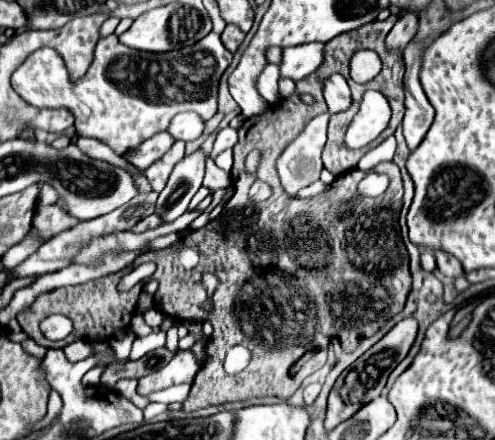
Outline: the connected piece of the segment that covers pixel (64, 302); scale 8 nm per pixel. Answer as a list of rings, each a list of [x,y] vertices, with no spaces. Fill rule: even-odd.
[[[119,271],[105,275],[105,277],[99,277],[99,279],[93,279],[93,281],[87,281],[83,285],[75,285],[75,287],[59,287],[55,291],[49,291],[49,293],[43,293],[31,309],[27,309],[25,313],[17,315],[17,321],[19,325],[23,327],[23,331],[33,339],[37,341],[39,345],[47,347],[47,349],[63,349],[65,345],[77,341],[77,339],[83,339],[83,341],[93,341],[95,337],[103,337],[103,329],[105,329],[105,322],[115,322],[114,319],[121,321],[123,313],[127,309],[127,314],[133,317],[135,313],[135,303],[137,303],[137,295],[139,295],[139,285],[135,285],[131,291],[120,292],[117,289],[117,285],[125,274],[126,271]],[[51,313],[61,313],[65,317],[69,317],[73,321],[73,333],[69,337],[65,337],[63,341],[49,341],[49,339],[43,339],[43,333],[39,329],[39,323],[49,317]]]

